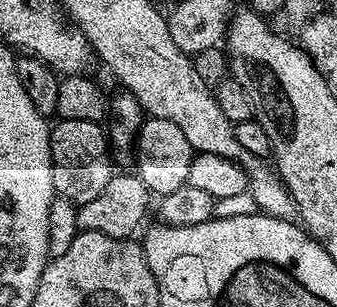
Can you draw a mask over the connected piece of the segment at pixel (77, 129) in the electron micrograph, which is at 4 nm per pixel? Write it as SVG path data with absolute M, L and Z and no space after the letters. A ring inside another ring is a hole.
M65 118L51 127L52 179L57 195L76 203L77 207L94 200L106 184L110 184L114 173L113 155L110 153L105 127L90 120Z

